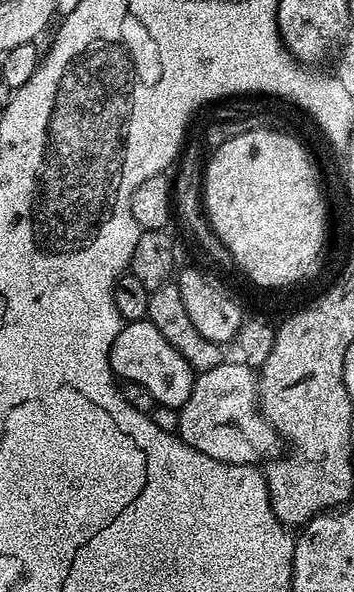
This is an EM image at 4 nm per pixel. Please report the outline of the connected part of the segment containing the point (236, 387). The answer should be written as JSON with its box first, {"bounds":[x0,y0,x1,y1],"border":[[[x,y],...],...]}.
{"bounds":[176,359,283,465],"border":[[[236,359],[222,360],[219,367],[196,374],[191,395],[179,411],[176,436],[187,447],[228,465],[267,463],[283,449],[281,436],[259,411],[257,373]]]}

